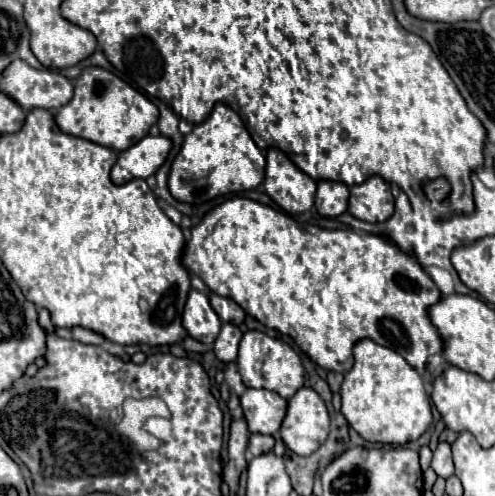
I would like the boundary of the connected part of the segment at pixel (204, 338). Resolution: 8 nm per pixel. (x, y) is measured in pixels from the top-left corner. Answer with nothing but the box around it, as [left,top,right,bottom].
[183,291,221,349]

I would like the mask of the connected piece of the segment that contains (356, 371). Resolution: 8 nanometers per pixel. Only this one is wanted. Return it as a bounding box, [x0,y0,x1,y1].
[341,339,431,445]

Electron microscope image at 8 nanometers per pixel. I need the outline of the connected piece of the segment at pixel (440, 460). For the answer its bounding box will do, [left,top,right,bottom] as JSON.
[431,443,453,479]

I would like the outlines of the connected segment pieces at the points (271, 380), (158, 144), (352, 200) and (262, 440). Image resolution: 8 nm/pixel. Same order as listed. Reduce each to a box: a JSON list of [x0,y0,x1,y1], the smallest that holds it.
[[237,331,303,399],[111,135,171,185],[349,177,395,223],[249,435,275,457]]

